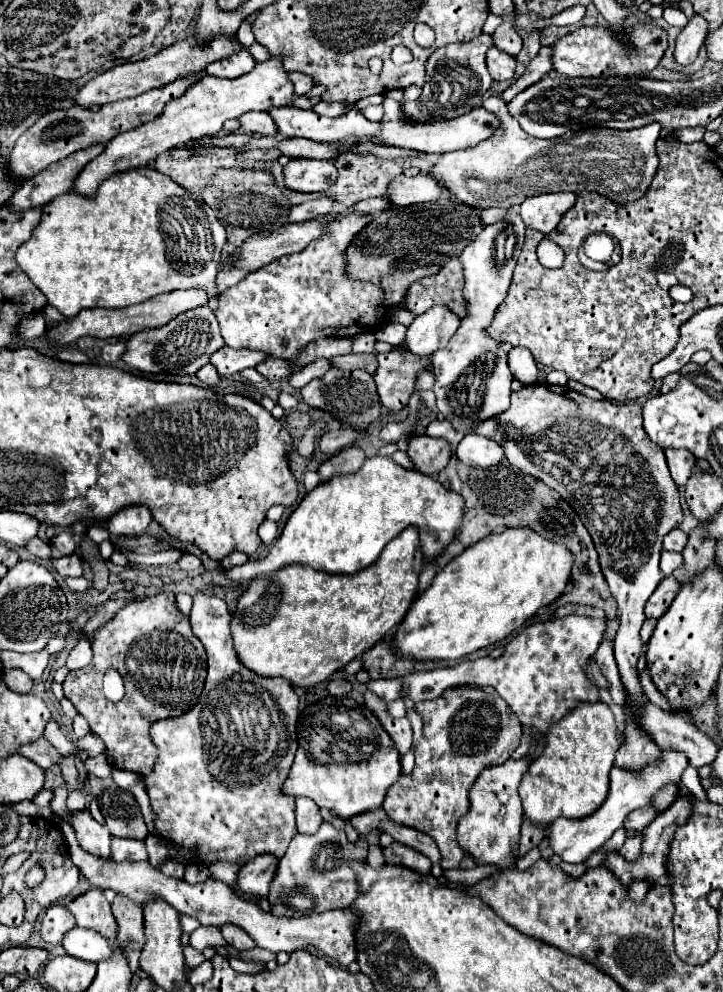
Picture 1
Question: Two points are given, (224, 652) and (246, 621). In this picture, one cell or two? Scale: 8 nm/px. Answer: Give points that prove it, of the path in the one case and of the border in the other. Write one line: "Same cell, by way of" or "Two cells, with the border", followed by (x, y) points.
Two cells, with the border (232, 614), (231, 631), (233, 643), (242, 664), (256, 672), (256, 674), (266, 678), (285, 678), (296, 688)

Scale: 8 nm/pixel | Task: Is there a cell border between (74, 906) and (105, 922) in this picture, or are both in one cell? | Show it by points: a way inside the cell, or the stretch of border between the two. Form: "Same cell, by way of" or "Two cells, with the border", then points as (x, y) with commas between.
Same cell, by way of (93, 924)

